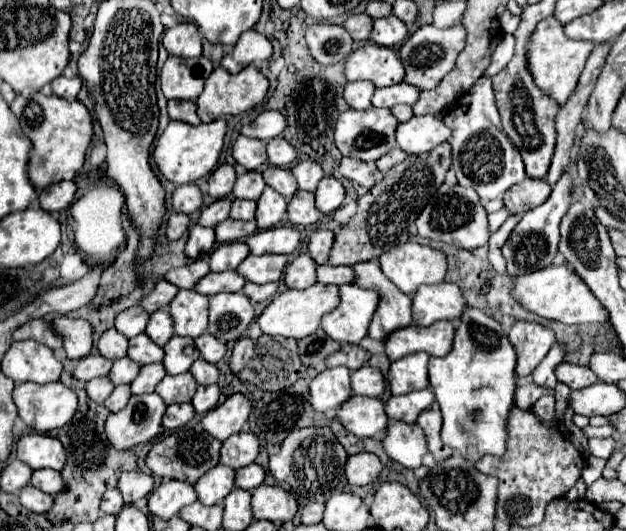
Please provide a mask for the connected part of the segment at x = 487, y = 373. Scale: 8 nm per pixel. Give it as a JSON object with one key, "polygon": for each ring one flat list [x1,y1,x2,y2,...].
{"polygon":[[471,306,461,314,451,352,429,360,429,384,443,414,441,438,471,462,485,454,501,456,505,452,505,420,517,388,515,362,515,350,501,324]]}

